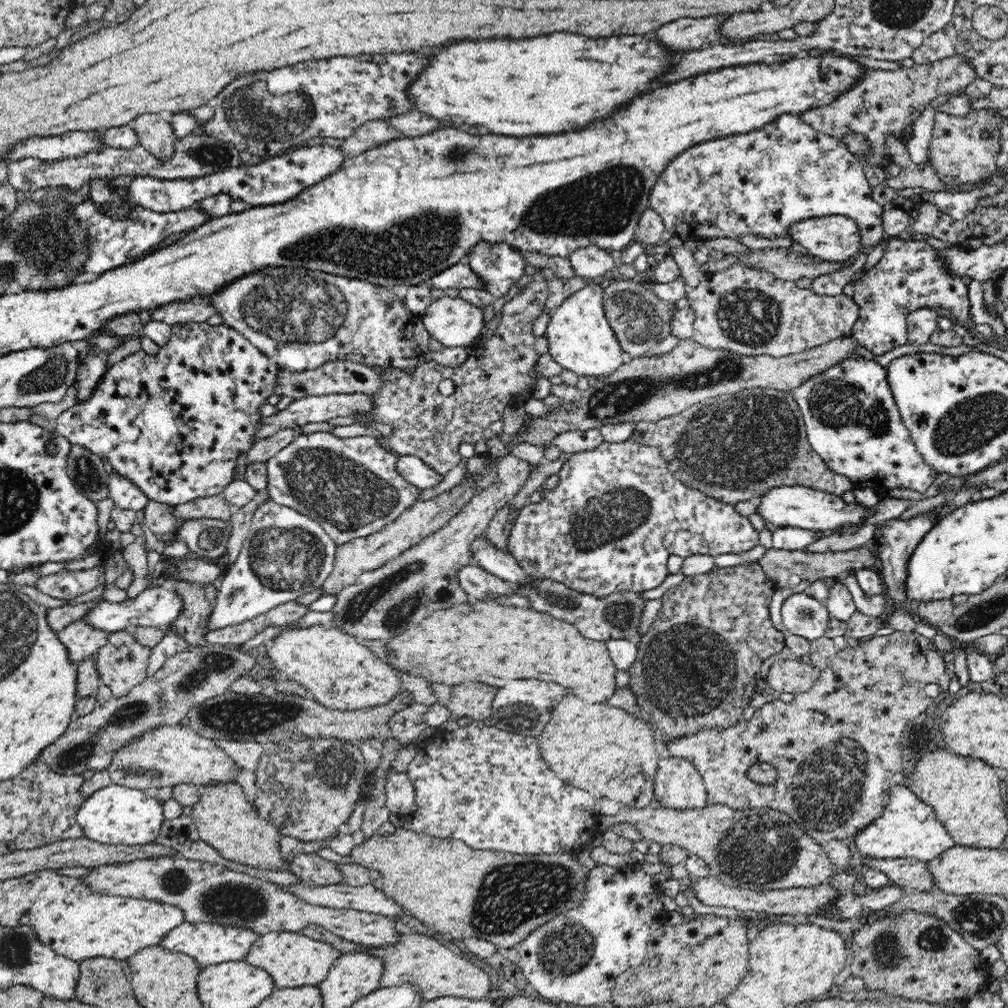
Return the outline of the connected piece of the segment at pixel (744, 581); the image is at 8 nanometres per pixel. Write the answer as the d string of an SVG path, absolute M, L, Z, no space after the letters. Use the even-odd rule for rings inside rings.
M758 562L748 563L745 565L737 565L734 567L718 567L714 566L710 571L704 574L698 574L694 576L685 576L683 580L674 586L670 586L670 588L663 594L661 597L661 603L662 606L660 608L659 614L656 616L656 620L654 620L654 623L652 624L652 627L648 630L648 633L645 636L642 636L641 638L637 639L637 656L636 661L628 668L628 676L630 676L631 680L629 681L629 689L631 692L635 695L636 698L636 704L638 705L638 717L644 719L648 723L651 723L651 728L655 730L655 732L658 732L658 738L662 740L664 744L668 744L669 742L672 742L674 739L682 738L688 735L696 734L698 731L701 731L702 729L712 729L716 726L720 727L733 727L735 724L738 724L740 721L744 720L743 718L743 712L744 710L749 706L749 703L751 699L753 698L753 695L758 691L758 683L760 682L759 673L760 668L762 668L762 664L764 664L764 661L768 659L769 657L774 657L776 654L780 653L785 645L785 634L782 632L778 632L776 628L774 628L771 619L770 619L770 610L768 609L768 606L770 606L770 601L772 600L772 594L774 594L774 590L776 588L775 582L768 578L768 575L764 572L764 569L759 565Z

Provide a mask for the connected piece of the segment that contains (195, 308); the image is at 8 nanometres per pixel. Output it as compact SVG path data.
M186 301L165 304L152 311L154 321L165 322L170 326L184 323L203 323L211 316L219 314L218 309L207 301Z

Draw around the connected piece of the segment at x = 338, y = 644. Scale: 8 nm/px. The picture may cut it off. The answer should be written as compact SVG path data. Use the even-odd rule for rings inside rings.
M316 625L300 630L284 630L274 638L274 646L267 648L277 670L286 672L290 680L296 681L303 692L322 706L339 711L354 711L368 707L382 706L389 703L396 695L403 692L402 676L388 663L376 658L370 648L362 646L350 634L341 632L333 626Z

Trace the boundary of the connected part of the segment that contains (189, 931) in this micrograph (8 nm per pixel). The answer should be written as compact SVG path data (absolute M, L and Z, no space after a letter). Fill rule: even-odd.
M184 921L182 924L176 926L176 928L170 930L170 932L166 932L166 934L162 936L162 940L158 942L158 945L160 945L162 949L166 949L166 951L184 953L190 956L190 958L198 963L200 968L203 968L213 964L244 961L247 952L258 937L259 936L256 935L254 931L250 931L250 929L222 927L210 923L190 924Z

